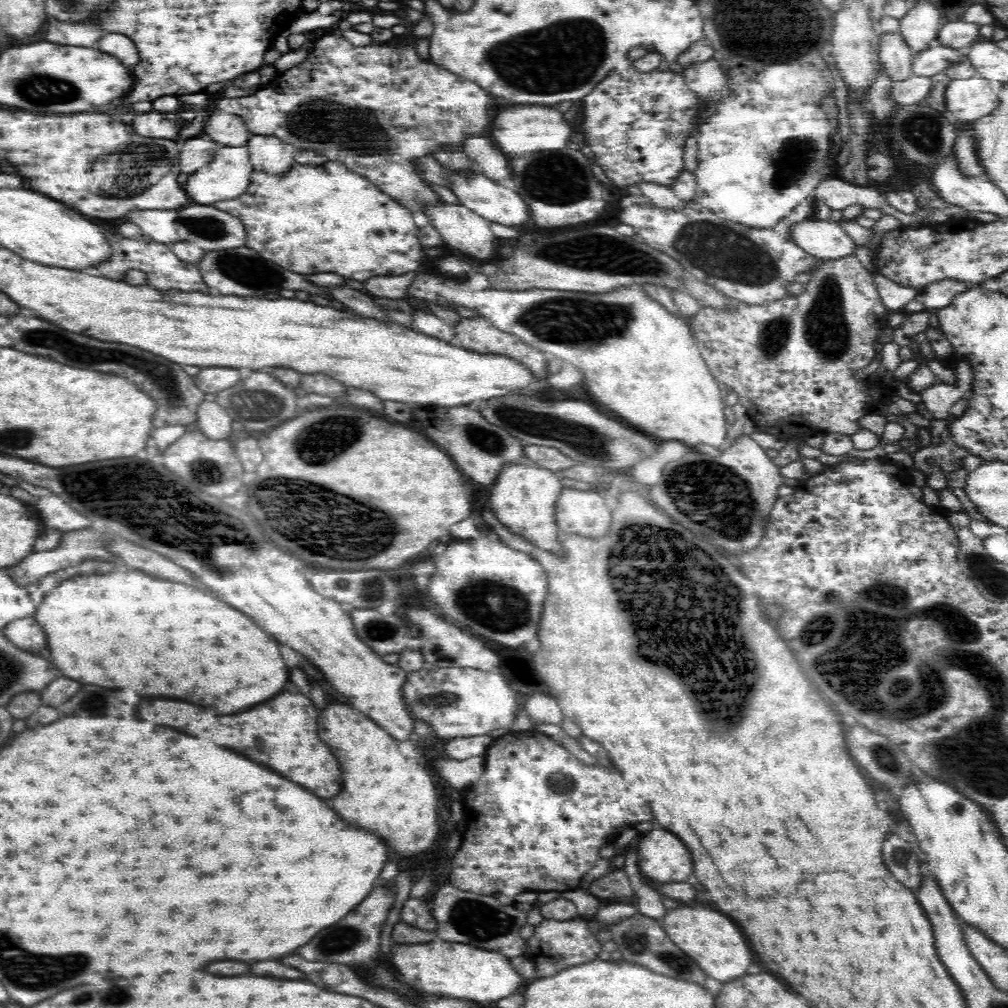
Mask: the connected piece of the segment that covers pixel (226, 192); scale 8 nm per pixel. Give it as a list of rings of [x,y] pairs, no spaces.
[[[221,146],[214,154],[214,158],[206,166],[190,174],[184,185],[184,190],[190,200],[194,203],[214,205],[219,200],[231,199],[240,196],[248,186],[253,176],[255,168],[249,159],[247,146]]]

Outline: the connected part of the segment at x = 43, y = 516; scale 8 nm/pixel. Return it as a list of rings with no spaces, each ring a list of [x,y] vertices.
[[[42,496],[36,504],[38,520],[40,524],[56,530],[82,530],[90,526],[90,520],[70,508],[62,498],[58,496]]]

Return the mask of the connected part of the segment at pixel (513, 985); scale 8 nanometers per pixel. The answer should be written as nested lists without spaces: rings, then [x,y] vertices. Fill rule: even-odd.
[[[436,940],[409,945],[395,943],[392,946],[392,964],[402,982],[436,996],[492,1002],[518,992],[522,986],[522,978],[516,974],[508,958],[495,950],[484,950],[460,942]]]

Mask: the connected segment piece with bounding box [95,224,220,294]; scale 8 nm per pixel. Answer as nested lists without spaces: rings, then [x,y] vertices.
[[[102,226],[102,231],[106,233],[106,239],[112,247],[112,256],[110,260],[106,262],[100,262],[96,264],[98,274],[102,277],[122,281],[124,274],[129,270],[142,270],[146,273],[147,281],[146,286],[152,286],[158,290],[171,291],[172,289],[184,290],[184,292],[208,292],[208,294],[220,294],[218,290],[206,286],[206,282],[203,281],[202,273],[199,271],[199,267],[180,260],[169,248],[169,245],[162,244],[156,241],[144,242],[137,239],[130,239],[124,237],[122,234],[116,233],[106,226]]]

